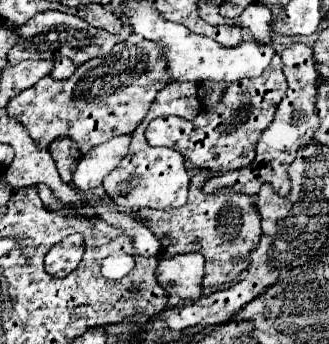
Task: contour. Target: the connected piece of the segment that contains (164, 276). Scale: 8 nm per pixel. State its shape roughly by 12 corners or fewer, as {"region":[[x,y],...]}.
{"region":[[199,252],[159,258],[157,280],[171,296],[197,300]]}

